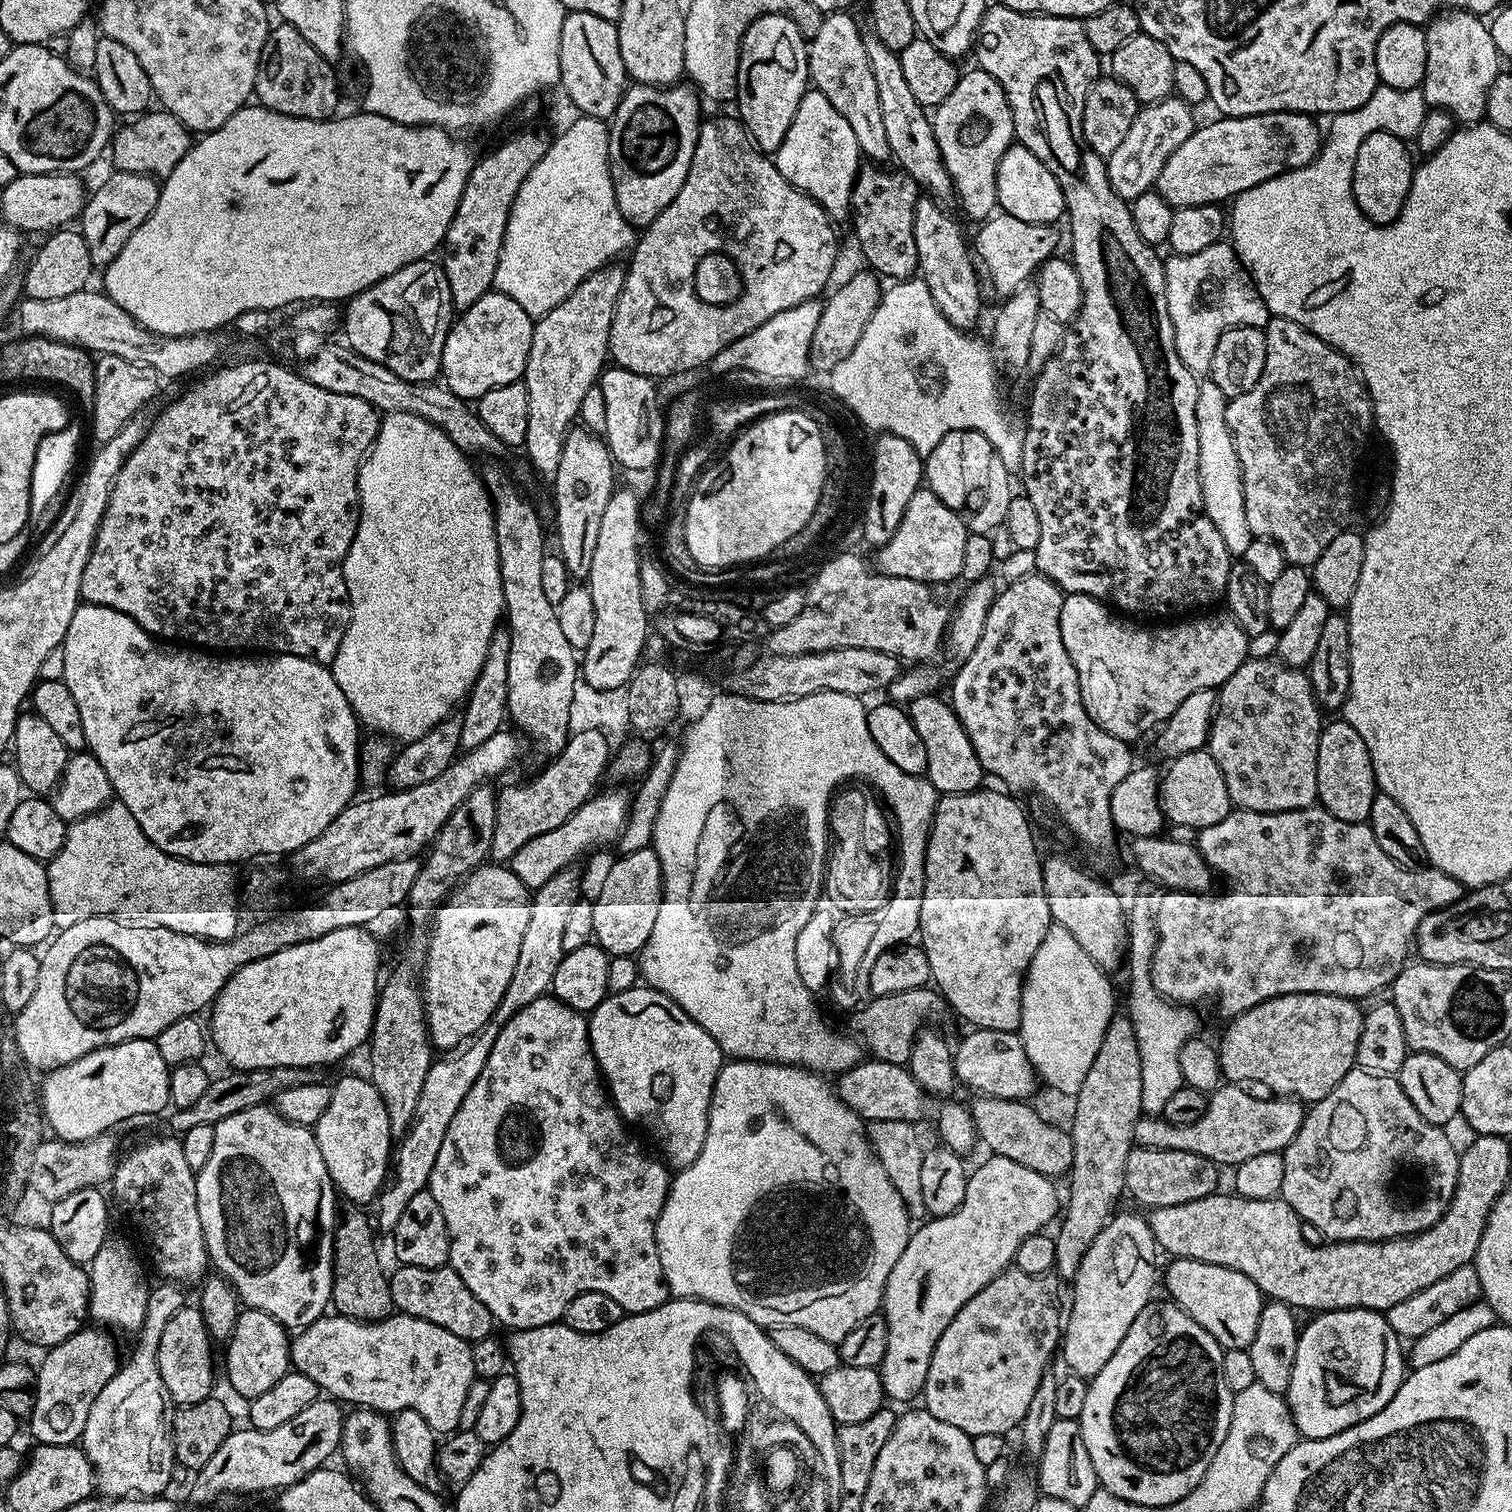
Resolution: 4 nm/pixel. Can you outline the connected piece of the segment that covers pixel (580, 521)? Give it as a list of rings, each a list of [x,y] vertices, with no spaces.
[[[573,426],[562,446],[558,474],[550,484],[556,495],[558,554],[573,578],[586,578],[590,574],[590,562],[594,562],[594,545],[598,543],[598,530],[602,527],[602,514],[606,514],[606,502],[610,502],[618,484],[612,477],[612,468],[612,453],[603,439],[583,426]]]

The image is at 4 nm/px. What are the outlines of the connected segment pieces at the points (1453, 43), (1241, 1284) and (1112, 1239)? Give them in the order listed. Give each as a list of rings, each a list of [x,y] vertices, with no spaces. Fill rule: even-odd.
[[[1445,10],[1426,28],[1426,74],[1422,85],[1425,102],[1428,108],[1446,110],[1460,126],[1479,124],[1485,119],[1488,111],[1488,91],[1502,72],[1502,57],[1494,46],[1491,27],[1480,20],[1483,19],[1474,12]]]
[[[1179,1258],[1173,1259],[1171,1263],[1168,1273],[1162,1276],[1162,1284],[1168,1287],[1172,1295],[1169,1296],[1171,1303],[1190,1314],[1190,1318],[1194,1318],[1194,1322],[1198,1322],[1206,1334],[1213,1336],[1221,1348],[1248,1348],[1250,1342],[1254,1342],[1258,1318],[1266,1303],[1266,1297],[1259,1286],[1250,1282],[1246,1274],[1226,1266]]]
[[[1117,1213],[1107,1226],[1094,1238],[1090,1248],[1083,1255],[1083,1260],[1076,1276],[1072,1281],[1074,1294],[1070,1314],[1066,1316],[1064,1331],[1062,1334],[1061,1353],[1068,1364],[1067,1368],[1073,1375],[1084,1379],[1092,1379],[1099,1370],[1113,1357],[1118,1343],[1126,1336],[1126,1331],[1134,1322],[1134,1318],[1141,1313],[1151,1301],[1152,1290],[1158,1284],[1158,1272],[1156,1276],[1156,1252],[1158,1245],[1150,1230],[1147,1219],[1136,1214]]]

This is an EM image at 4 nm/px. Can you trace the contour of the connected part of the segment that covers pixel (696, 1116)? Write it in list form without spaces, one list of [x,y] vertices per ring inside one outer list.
[[[637,986],[630,990],[613,992],[587,1017],[588,1037],[596,1066],[600,1070],[603,1083],[610,1093],[610,1099],[617,1112],[629,1125],[641,1124],[660,1143],[663,1159],[673,1169],[689,1168],[702,1154],[702,1142],[706,1142],[708,1111],[712,1105],[714,1082],[726,1063],[724,1052],[666,994],[647,986]]]

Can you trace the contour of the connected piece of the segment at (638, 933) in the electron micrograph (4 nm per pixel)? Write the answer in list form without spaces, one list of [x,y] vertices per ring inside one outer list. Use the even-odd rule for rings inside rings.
[[[652,847],[616,858],[600,884],[600,893],[592,900],[592,934],[595,943],[599,944],[609,957],[636,956],[650,938],[654,922],[658,922],[658,910],[663,897],[664,875]]]

